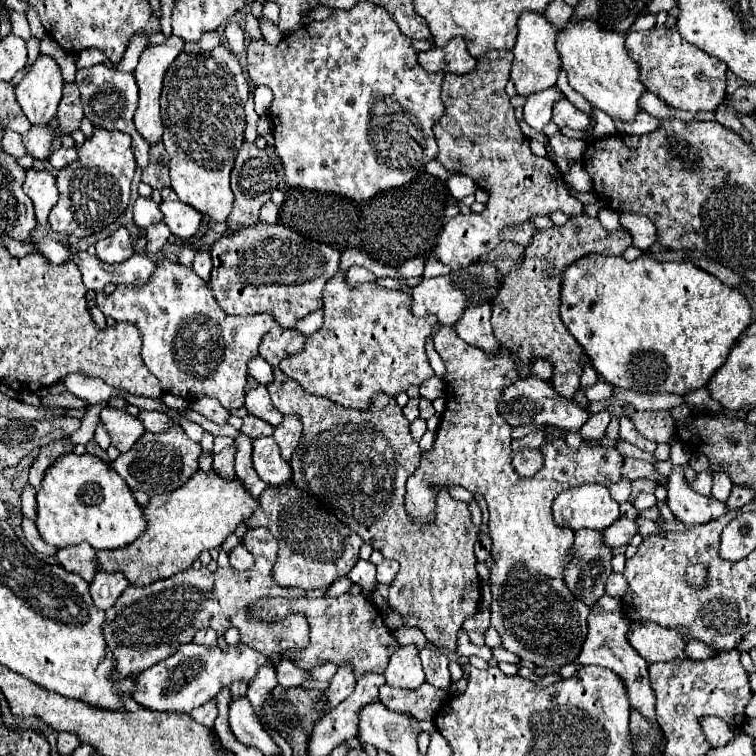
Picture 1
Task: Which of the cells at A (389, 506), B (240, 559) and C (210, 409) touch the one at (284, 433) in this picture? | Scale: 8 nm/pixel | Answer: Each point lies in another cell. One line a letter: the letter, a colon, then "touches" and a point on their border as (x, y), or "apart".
A: touches (300, 434)
B: apart
C: apart

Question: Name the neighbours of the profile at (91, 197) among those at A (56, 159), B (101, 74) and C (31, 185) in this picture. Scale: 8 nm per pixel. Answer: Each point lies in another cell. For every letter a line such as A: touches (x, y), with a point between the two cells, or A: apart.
A: touches (71, 161)
B: touches (126, 133)
C: touches (56, 202)

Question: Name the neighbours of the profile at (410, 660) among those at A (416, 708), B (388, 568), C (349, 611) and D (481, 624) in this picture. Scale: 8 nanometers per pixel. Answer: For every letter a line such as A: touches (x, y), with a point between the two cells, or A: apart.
A: touches (404, 688)
B: apart
C: touches (389, 659)
D: apart

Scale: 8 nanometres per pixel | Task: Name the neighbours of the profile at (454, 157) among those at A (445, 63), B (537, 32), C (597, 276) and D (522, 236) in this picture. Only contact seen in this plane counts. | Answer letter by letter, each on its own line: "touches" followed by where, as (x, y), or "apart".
A: touches (464, 75)
B: touches (511, 65)
C: apart
D: touches (510, 226)

